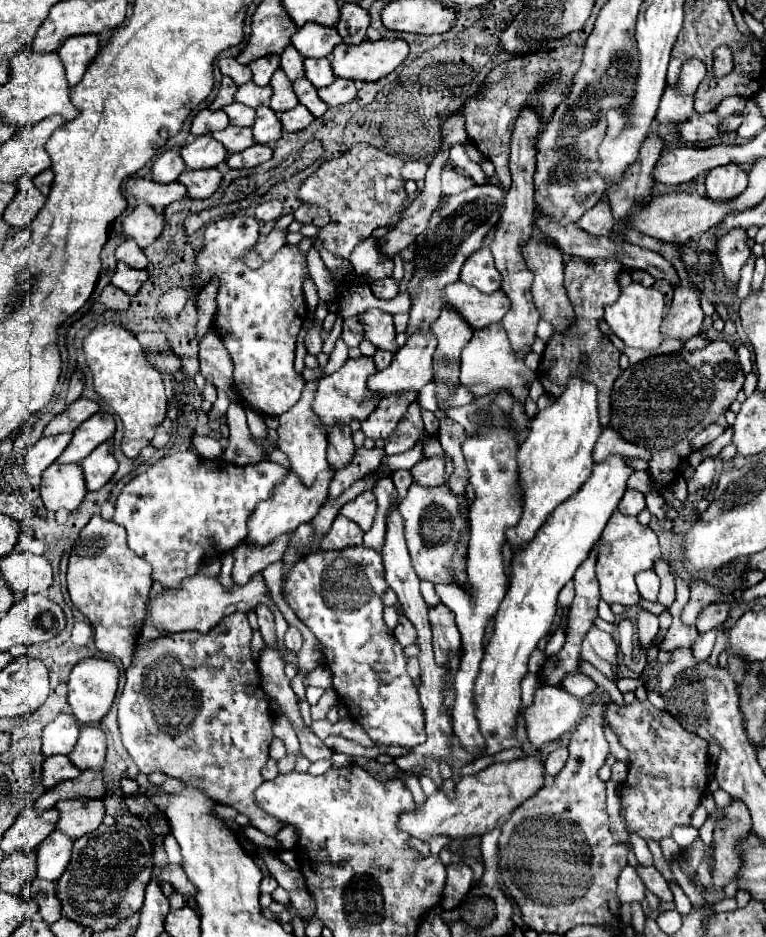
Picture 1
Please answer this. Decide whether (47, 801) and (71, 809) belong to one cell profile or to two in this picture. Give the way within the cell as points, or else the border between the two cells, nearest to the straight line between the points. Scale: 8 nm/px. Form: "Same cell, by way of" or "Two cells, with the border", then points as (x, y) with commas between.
Two cells, with the border (54, 809), (55, 804), (58, 804), (60, 801)

